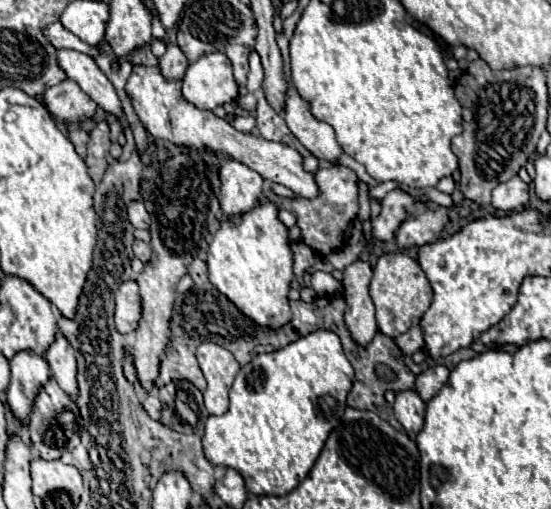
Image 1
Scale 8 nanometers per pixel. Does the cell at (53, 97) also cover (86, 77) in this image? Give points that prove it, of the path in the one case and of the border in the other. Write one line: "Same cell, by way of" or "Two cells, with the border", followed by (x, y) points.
Two cells, with the border (67, 77), (77, 82), (78, 86), (99, 107)

